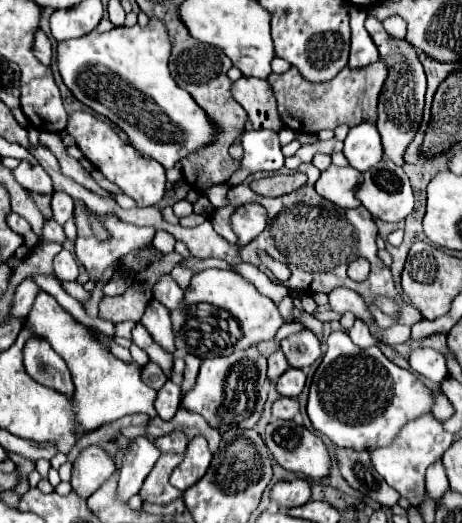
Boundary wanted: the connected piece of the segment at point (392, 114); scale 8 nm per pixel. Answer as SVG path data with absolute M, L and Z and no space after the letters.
M367 17L365 21L365 29L369 31L373 43L377 45L379 49L379 55L381 59L387 63L387 69L389 69L389 75L385 79L385 85L381 89L381 95L379 95L379 107L377 107L377 129L379 129L379 135L383 139L383 149L385 149L385 155L397 163L397 165L403 165L403 153L407 149L407 145L411 143L413 135L415 135L415 129L421 121L421 115L423 115L423 99L425 99L425 71L423 71L423 65L417 57L417 49L407 43L405 39L395 39L391 37L381 21L377 21L375 17Z

